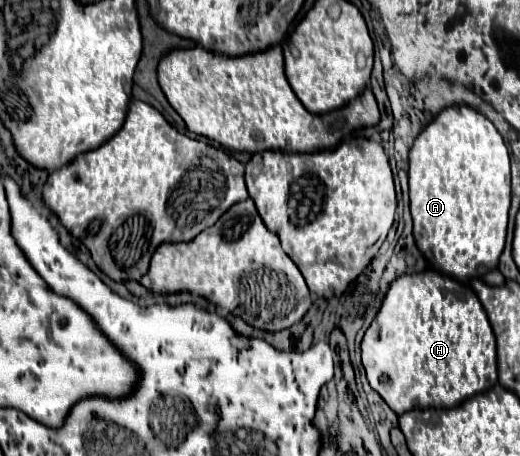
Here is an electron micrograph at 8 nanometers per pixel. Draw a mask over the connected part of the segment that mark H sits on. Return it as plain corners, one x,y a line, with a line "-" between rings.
435,270
401,274
391,282
377,316
363,336
361,350
371,388
381,394
395,414
413,410
415,402
421,408
451,408
497,382
495,336
477,294
455,278

